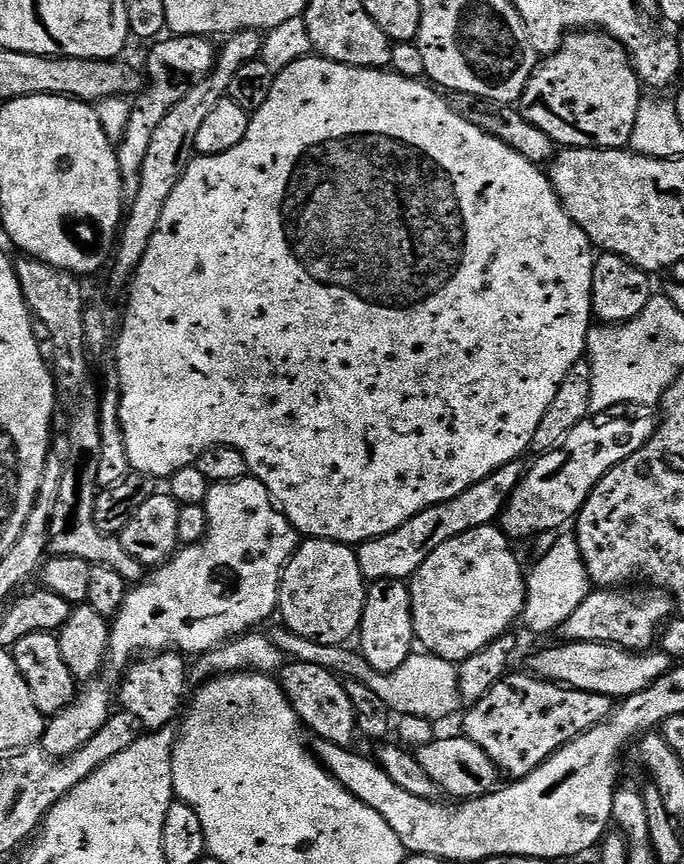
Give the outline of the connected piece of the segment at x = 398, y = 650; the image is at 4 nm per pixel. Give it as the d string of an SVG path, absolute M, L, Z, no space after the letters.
M378 580L367 585L358 633L358 651L374 672L393 672L413 655L417 643L412 617L412 590L403 580Z

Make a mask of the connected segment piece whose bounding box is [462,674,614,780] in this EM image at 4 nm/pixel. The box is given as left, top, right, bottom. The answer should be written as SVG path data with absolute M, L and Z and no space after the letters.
M509 674L492 687L478 703L463 713L463 735L467 736L496 763L497 769L512 780L523 780L542 762L549 760L563 744L568 744L612 713L611 696L590 694L541 680L531 674Z

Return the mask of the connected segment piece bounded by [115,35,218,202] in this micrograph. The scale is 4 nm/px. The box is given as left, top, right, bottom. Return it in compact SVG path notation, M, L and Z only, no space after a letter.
M169 35L167 38L157 39L149 48L152 49L148 52L146 87L135 97L130 120L126 122L126 134L115 145L124 199L128 202L138 198L138 182L142 182L142 162L146 159L150 138L154 138L154 130L158 130L162 118L166 118L166 114L170 114L170 110L174 110L174 106L178 106L178 102L186 98L194 85L212 73L218 55L217 45L206 36Z

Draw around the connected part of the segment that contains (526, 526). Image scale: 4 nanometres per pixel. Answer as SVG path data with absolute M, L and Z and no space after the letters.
M613 415L611 418L589 418L584 420L574 430L570 430L567 438L560 443L554 450L550 450L545 456L536 456L533 464L525 471L524 478L514 490L514 494L508 499L508 505L504 507L498 521L499 527L505 536L513 541L519 542L527 536L540 536L543 532L555 533L563 529L563 524L571 525L580 513L580 508L586 502L586 498L594 490L594 486L603 478L607 472L614 470L630 454L638 454L646 442L656 432L658 423L657 417L640 416L637 420L627 420L624 416Z

